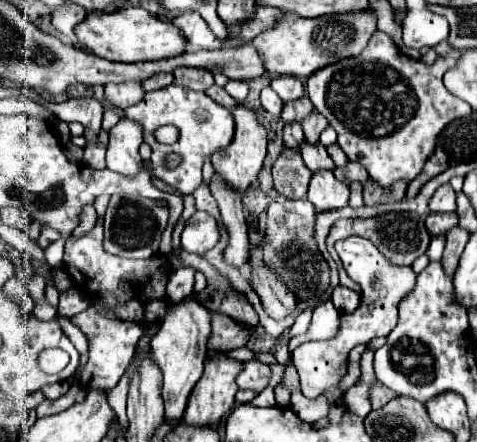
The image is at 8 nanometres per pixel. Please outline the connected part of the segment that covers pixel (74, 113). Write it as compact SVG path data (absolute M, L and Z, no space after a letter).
M82 96L82 98L72 98L66 102L47 102L46 109L52 112L56 118L66 120L66 122L79 122L86 128L84 138L96 140L104 113L104 106L100 100Z

